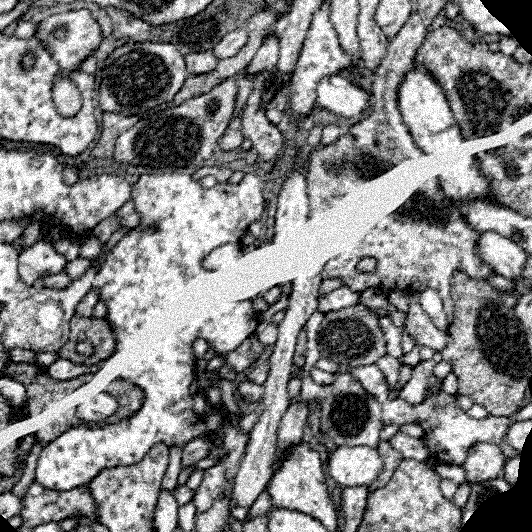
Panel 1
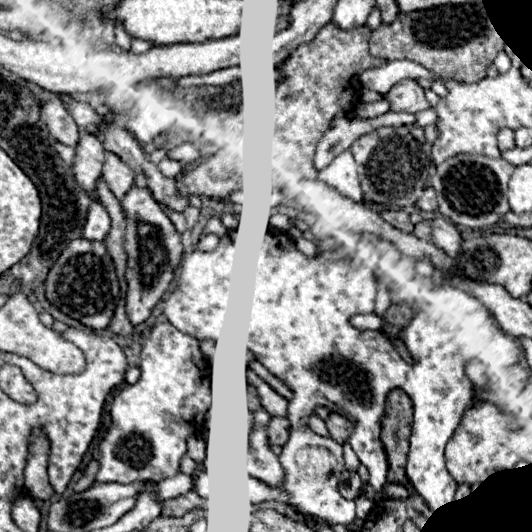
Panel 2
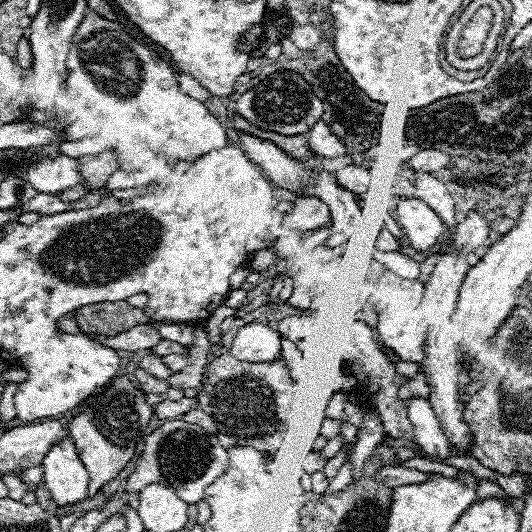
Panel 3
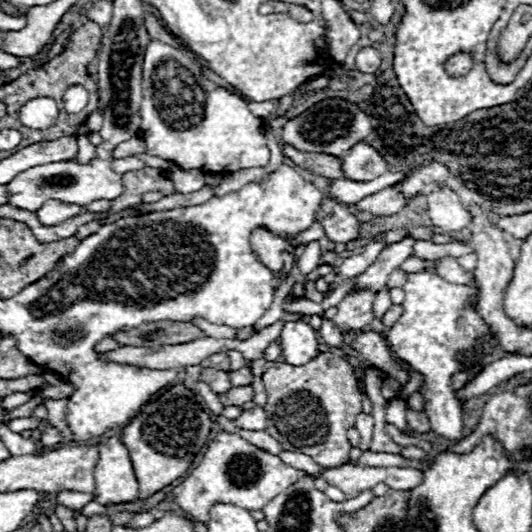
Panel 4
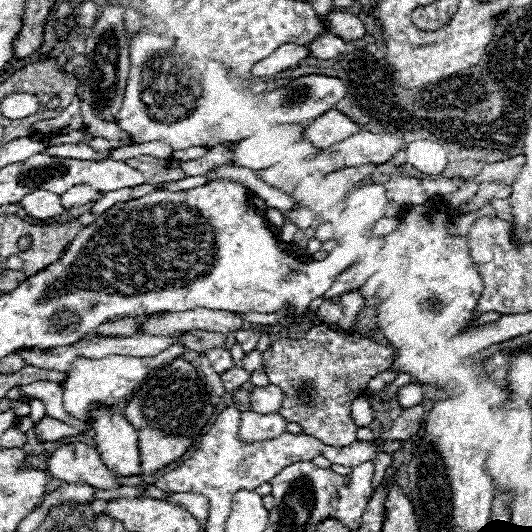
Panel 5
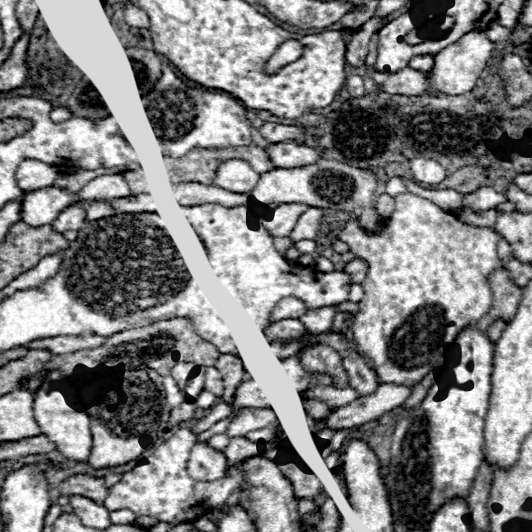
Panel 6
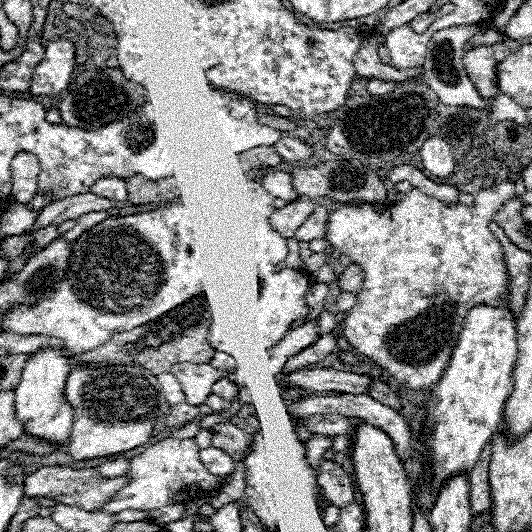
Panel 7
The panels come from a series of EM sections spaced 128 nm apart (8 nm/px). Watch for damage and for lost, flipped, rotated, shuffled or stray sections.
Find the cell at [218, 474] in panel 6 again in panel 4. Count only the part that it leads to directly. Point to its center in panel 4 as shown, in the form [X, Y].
[261, 440]

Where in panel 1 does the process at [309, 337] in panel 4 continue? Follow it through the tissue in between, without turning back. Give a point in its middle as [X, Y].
[341, 298]

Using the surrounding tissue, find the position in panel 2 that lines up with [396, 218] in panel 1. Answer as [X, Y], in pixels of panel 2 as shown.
[288, 84]

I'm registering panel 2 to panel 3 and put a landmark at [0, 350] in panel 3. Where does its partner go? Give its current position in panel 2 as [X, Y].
[473, 406]

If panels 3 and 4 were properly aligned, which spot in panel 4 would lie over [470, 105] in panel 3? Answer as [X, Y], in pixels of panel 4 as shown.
[508, 112]

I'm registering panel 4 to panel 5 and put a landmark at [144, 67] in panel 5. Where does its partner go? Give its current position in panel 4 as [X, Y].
[160, 83]

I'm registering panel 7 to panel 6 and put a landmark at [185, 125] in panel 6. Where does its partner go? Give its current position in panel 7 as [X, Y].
[152, 137]

